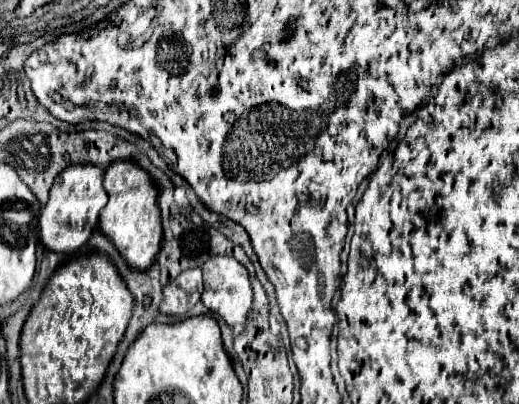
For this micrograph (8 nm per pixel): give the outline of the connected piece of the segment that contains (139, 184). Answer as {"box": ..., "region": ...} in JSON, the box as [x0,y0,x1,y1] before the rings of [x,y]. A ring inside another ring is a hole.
{"box":[98,161,162,271],"region":[[[116,161],[106,169],[104,189],[110,195],[110,201],[100,213],[98,227],[100,231],[118,247],[126,263],[138,271],[146,271],[156,259],[162,243],[162,225],[160,225],[160,207],[158,207],[158,189],[150,175],[132,161]]]}

